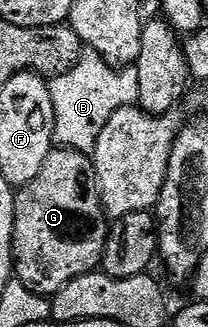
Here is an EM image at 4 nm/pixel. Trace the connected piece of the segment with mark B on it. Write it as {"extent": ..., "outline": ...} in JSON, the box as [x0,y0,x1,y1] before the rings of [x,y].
{"extent":[49,50,139,154],"outline":[[[85,50],[82,51],[80,64],[67,70],[67,74],[54,76],[49,80],[51,102],[55,106],[53,135],[62,148],[92,154],[103,126],[107,126],[107,118],[111,118],[115,110],[137,104],[139,74],[136,67],[113,66],[108,69],[109,76],[104,76],[103,73],[97,72],[96,66],[93,65],[101,63],[100,54]]]}

